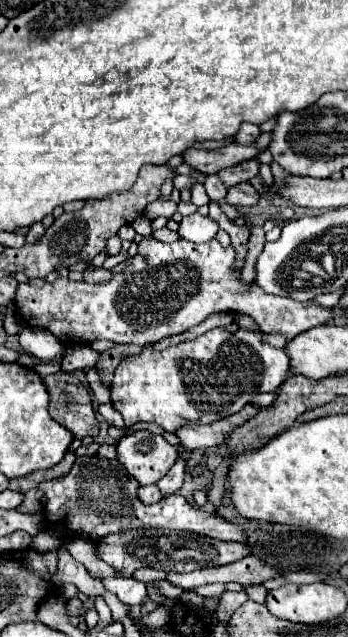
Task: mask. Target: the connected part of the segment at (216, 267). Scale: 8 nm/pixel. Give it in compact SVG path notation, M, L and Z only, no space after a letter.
M148 237L138 243L138 253L132 263L108 283L90 285L84 281L70 281L68 277L58 277L54 283L44 283L42 287L22 283L18 285L16 305L28 325L48 329L62 343L76 341L80 345L108 339L144 347L164 337L184 333L202 323L208 315L220 311L246 313L258 323L262 333L282 333L288 339L332 317L330 309L268 295L256 283L242 285L232 269L234 259L234 247L222 247L216 239L198 245L188 239L162 243Z

